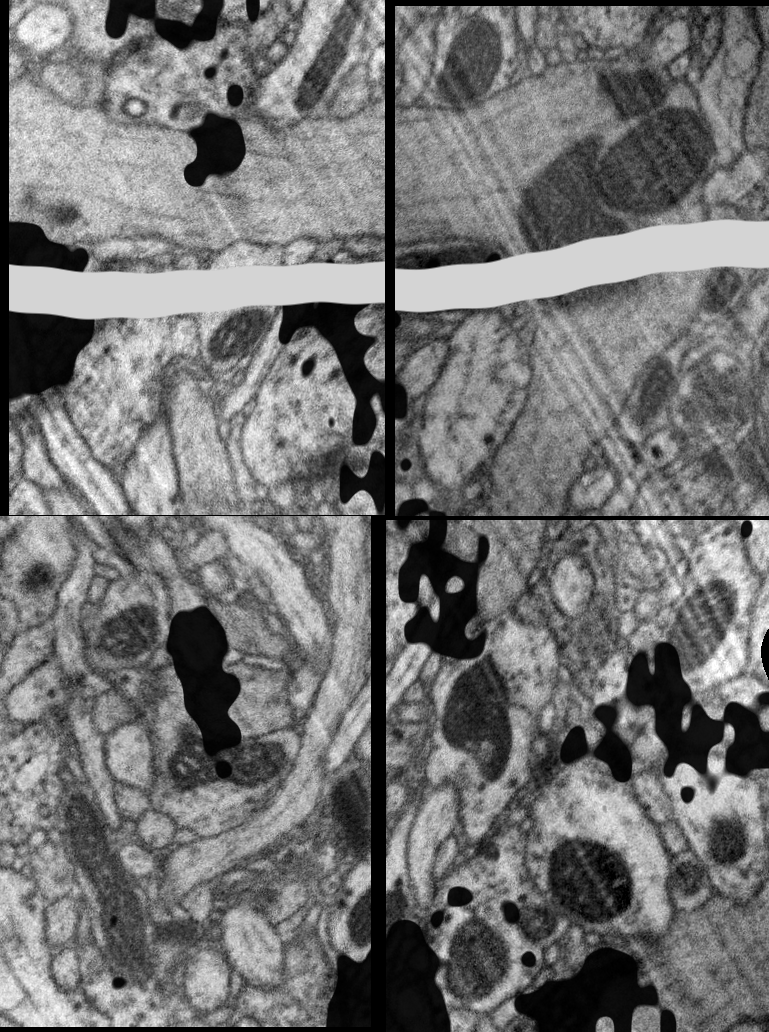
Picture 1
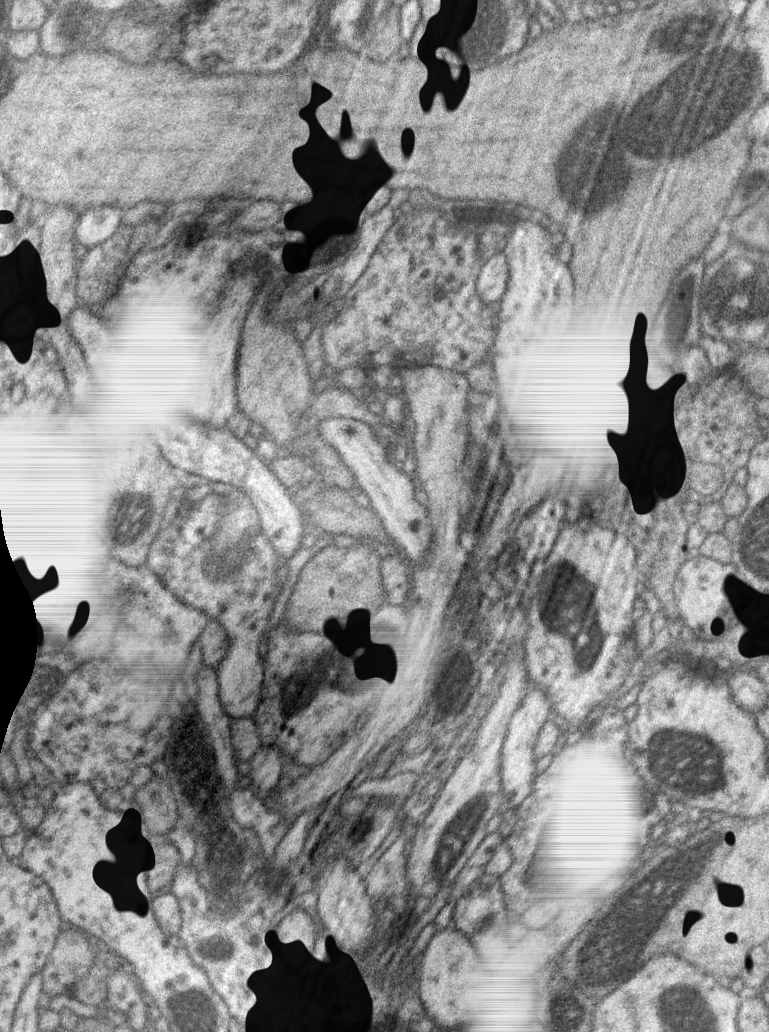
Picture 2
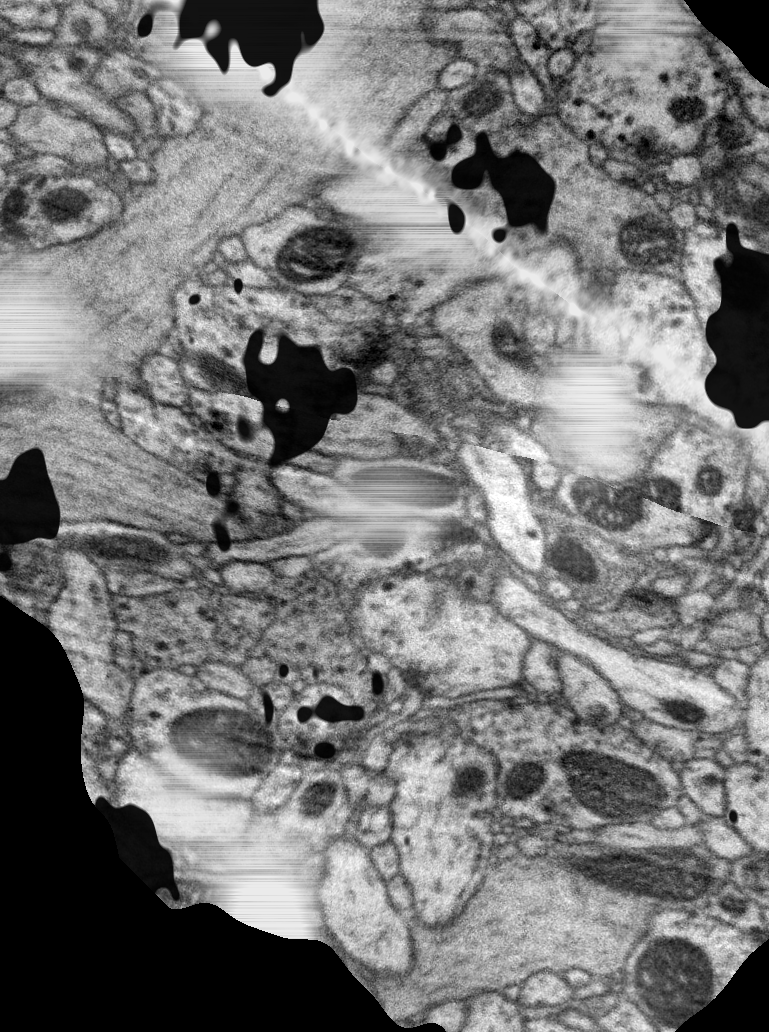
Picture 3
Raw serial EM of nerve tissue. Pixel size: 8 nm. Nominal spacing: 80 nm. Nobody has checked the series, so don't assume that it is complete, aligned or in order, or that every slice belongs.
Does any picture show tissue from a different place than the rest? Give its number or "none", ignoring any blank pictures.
none

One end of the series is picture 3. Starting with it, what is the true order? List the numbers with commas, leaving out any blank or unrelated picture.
3, 2, 1

